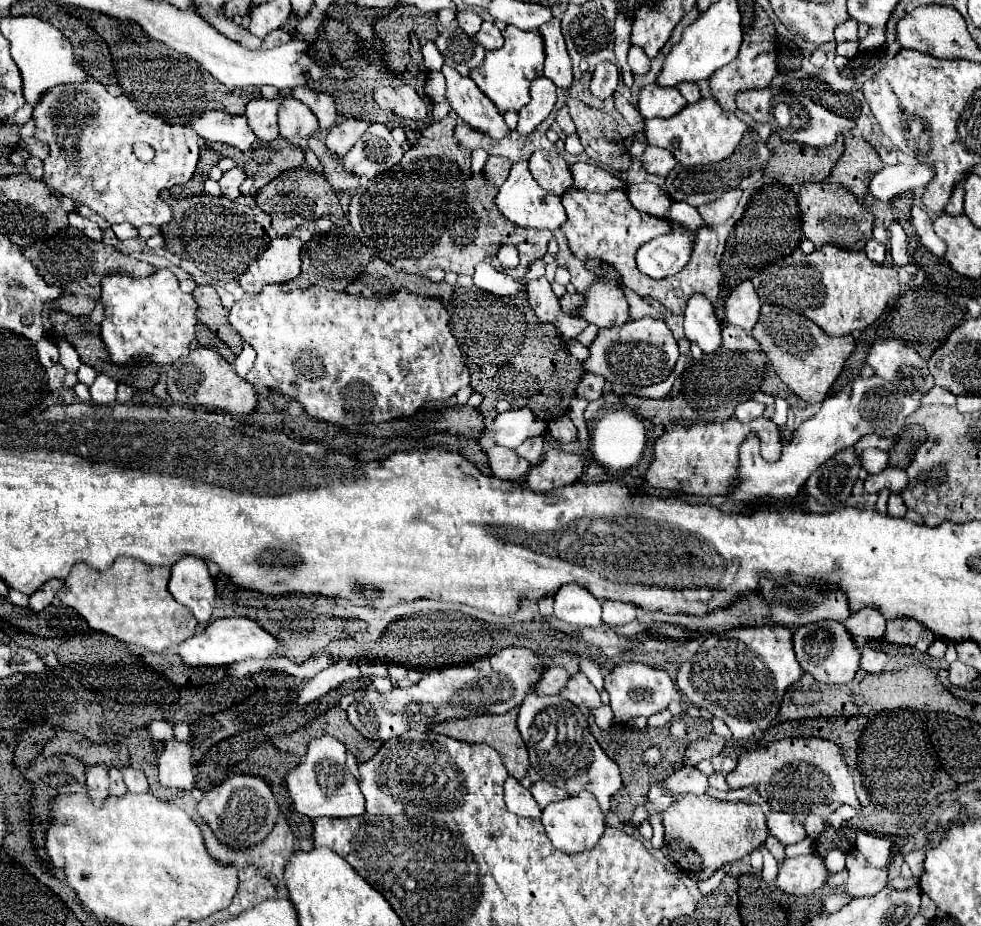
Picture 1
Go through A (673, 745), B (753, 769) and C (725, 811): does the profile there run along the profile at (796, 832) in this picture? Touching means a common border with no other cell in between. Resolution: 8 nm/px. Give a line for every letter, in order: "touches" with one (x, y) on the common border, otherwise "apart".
A: apart
B: touches (783, 811)
C: touches (766, 823)

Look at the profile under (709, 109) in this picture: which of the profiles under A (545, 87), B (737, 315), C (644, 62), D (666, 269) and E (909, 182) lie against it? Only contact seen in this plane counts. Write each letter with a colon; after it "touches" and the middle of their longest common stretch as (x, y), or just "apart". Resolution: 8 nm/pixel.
A: apart
B: apart
C: apart
D: apart
E: apart

